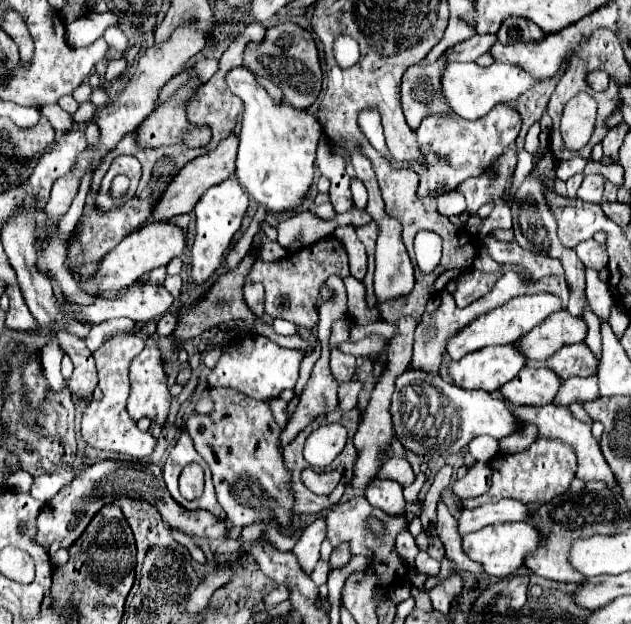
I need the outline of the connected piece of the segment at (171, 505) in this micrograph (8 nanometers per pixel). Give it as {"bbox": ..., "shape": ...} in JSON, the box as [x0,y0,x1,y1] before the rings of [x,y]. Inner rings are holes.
{"bbox":[32,462,230,554],"shape":[[[124,462],[124,466],[90,466],[80,476],[76,476],[70,484],[66,484],[52,500],[48,500],[44,504],[42,512],[38,514],[36,534],[34,534],[32,542],[42,546],[48,554],[54,554],[58,548],[70,548],[80,538],[80,534],[84,532],[84,528],[88,526],[88,522],[92,520],[96,510],[100,510],[100,506],[104,506],[104,504],[116,502],[122,496],[150,502],[160,512],[162,520],[168,526],[172,526],[192,538],[198,538],[198,536],[208,538],[208,540],[230,538],[230,530],[214,514],[210,514],[208,510],[188,512],[168,494],[168,488],[164,486],[162,470],[158,464],[142,464],[142,462],[138,462],[138,466],[126,466],[126,464],[128,462]]]}

